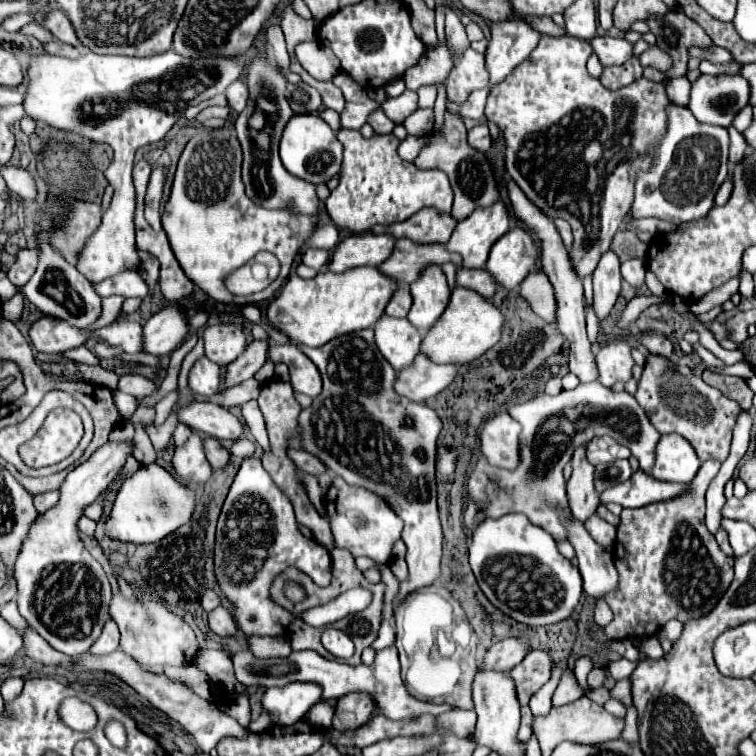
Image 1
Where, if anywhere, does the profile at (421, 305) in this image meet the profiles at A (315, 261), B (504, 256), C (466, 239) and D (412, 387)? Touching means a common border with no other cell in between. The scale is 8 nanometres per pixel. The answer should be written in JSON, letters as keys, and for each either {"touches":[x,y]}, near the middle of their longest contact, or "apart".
{"A":"apart","B":"apart","C":"apart","D":"apart"}

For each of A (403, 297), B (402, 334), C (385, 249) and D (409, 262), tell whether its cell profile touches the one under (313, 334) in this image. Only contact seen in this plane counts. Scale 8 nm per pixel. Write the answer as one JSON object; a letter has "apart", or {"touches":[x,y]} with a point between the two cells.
{"A":{"touches":[391,298]},"B":{"touches":[377,319]},"C":{"touches":[350,268]},"D":{"touches":[389,275]}}

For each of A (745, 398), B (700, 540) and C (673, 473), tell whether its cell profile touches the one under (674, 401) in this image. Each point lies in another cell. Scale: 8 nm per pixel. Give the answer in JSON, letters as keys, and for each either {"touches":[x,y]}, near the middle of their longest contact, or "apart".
{"A":{"touches":[721,392]},"B":{"touches":[710,458]},"C":{"touches":[687,440]}}

